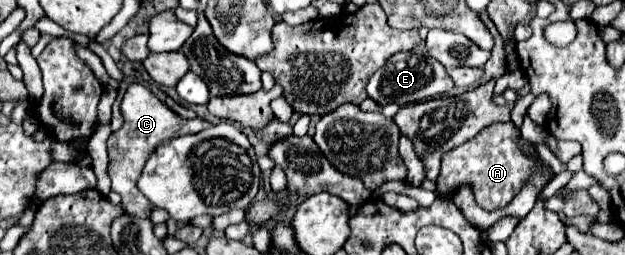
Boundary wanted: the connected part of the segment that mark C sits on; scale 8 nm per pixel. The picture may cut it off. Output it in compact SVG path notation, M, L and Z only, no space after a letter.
M131 84L123 104L121 104L121 112L125 118L123 128L119 128L117 132L111 134L111 138L107 140L109 146L109 178L111 178L111 190L121 194L123 202L121 206L125 208L127 214L137 216L137 218L149 218L149 214L155 210L153 204L149 204L149 200L139 192L137 188L137 180L141 176L141 170L145 166L145 162L149 160L151 152L155 152L155 148L163 142L163 140L171 140L175 136L183 136L183 134L197 134L205 128L211 128L211 122L203 120L203 118L193 118L193 120L185 120L181 116L175 116L175 112L171 112L161 100L157 100L145 86L141 84Z

